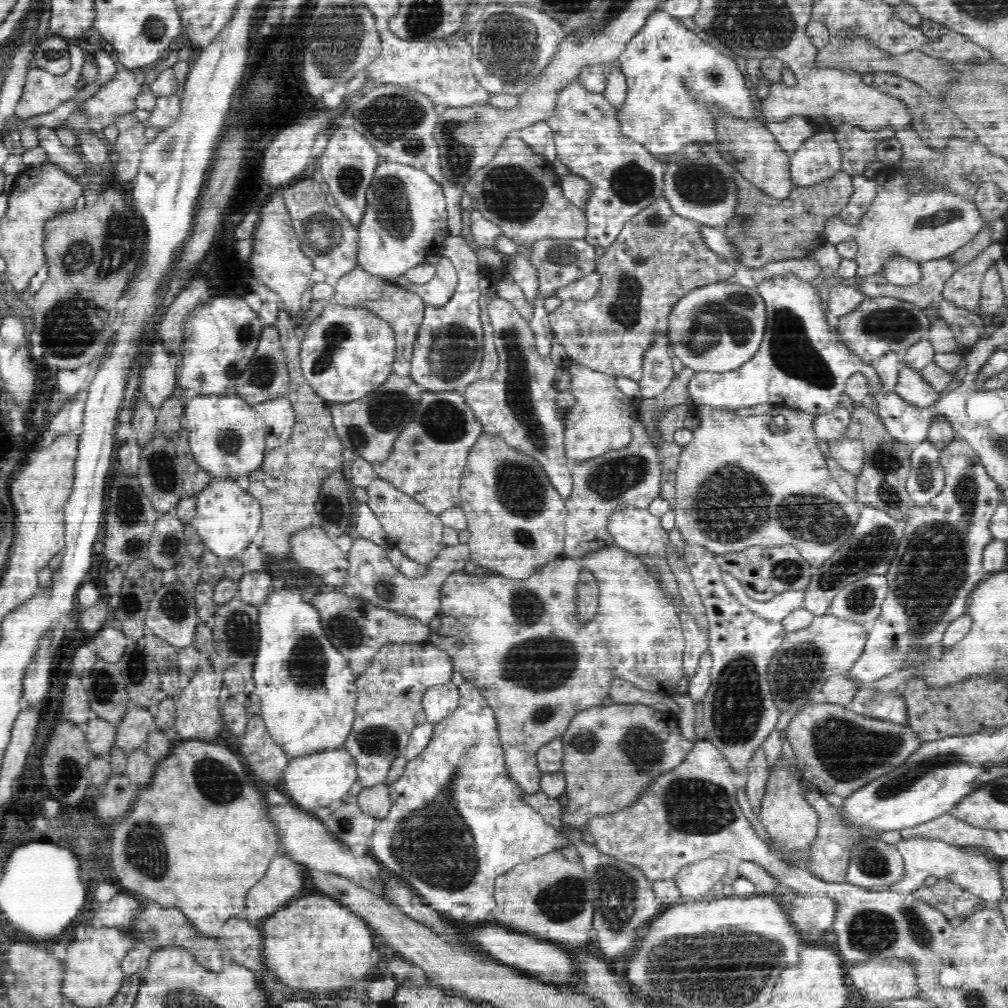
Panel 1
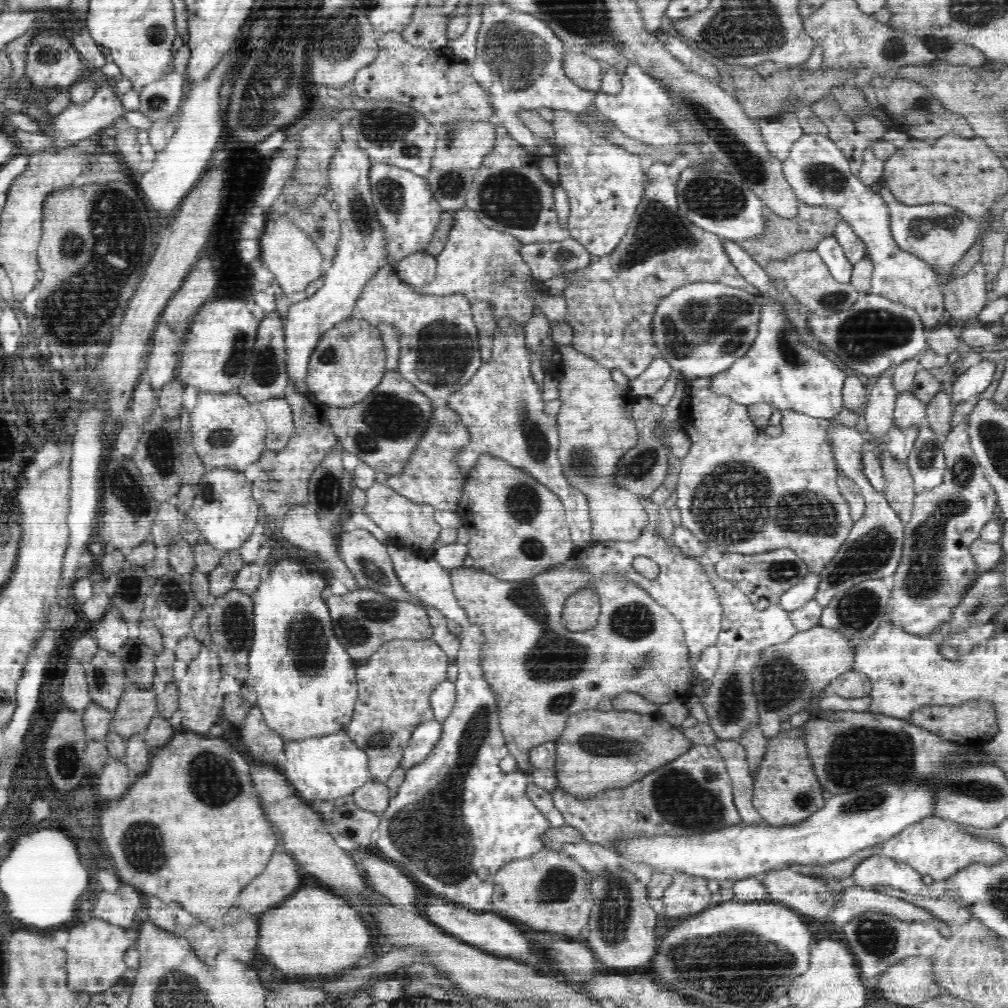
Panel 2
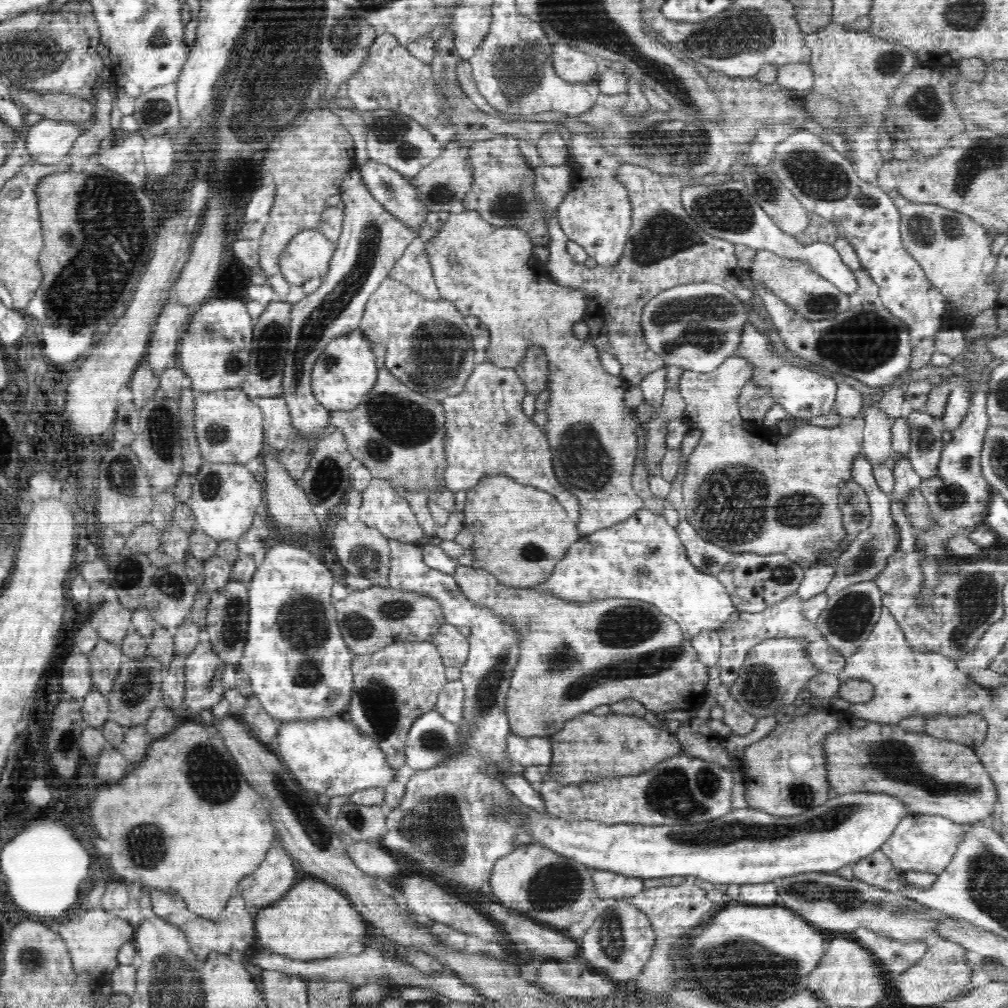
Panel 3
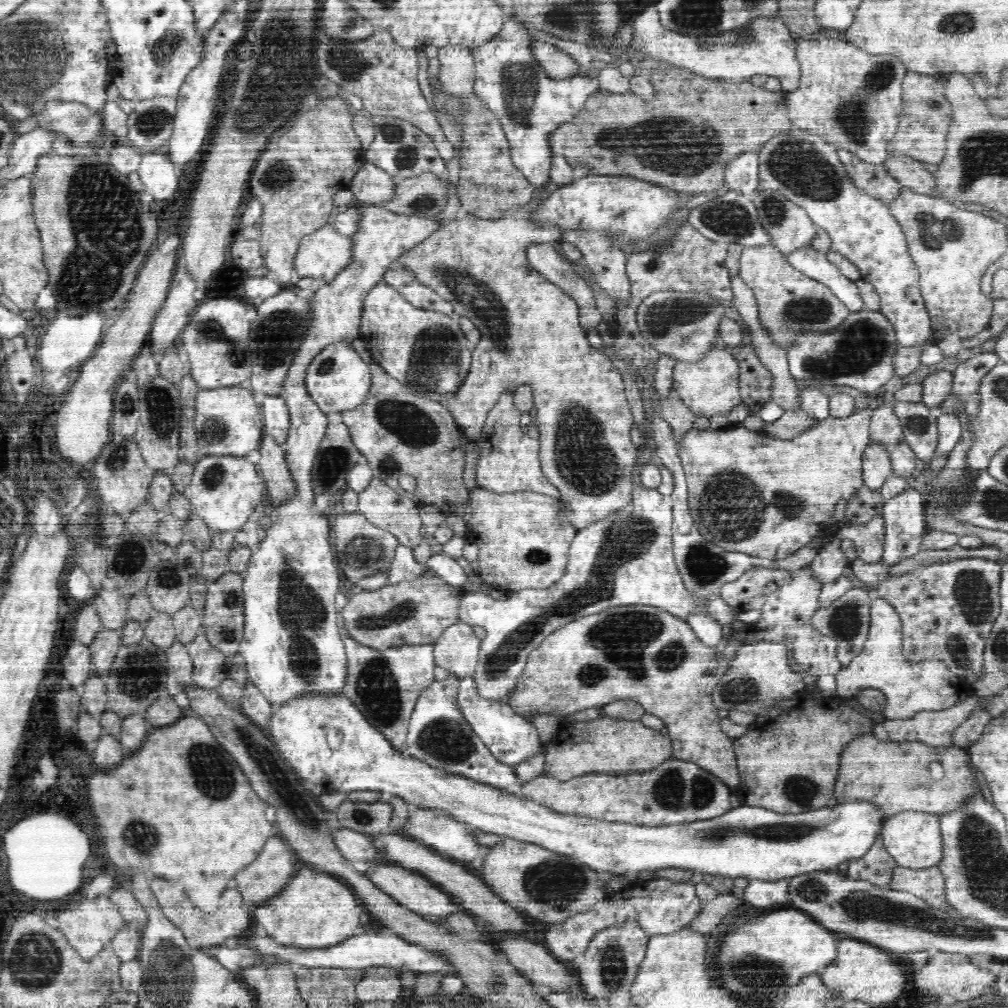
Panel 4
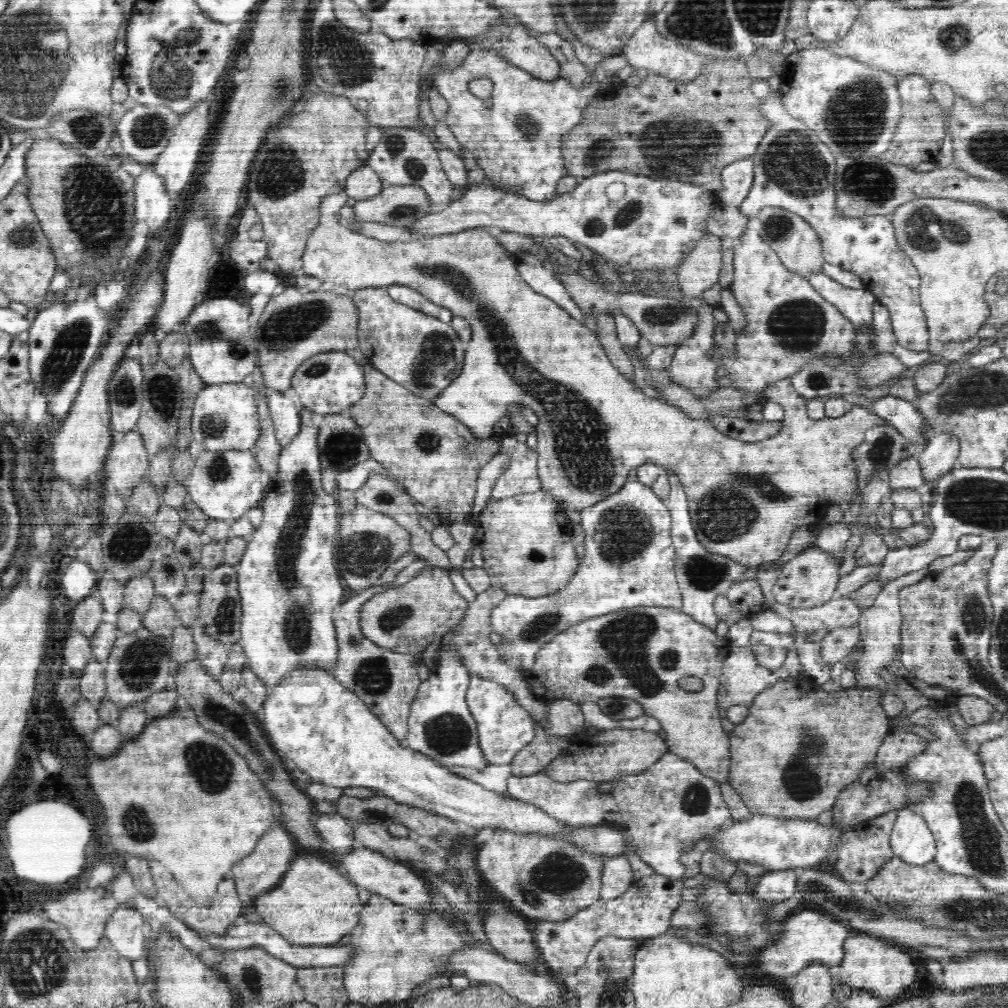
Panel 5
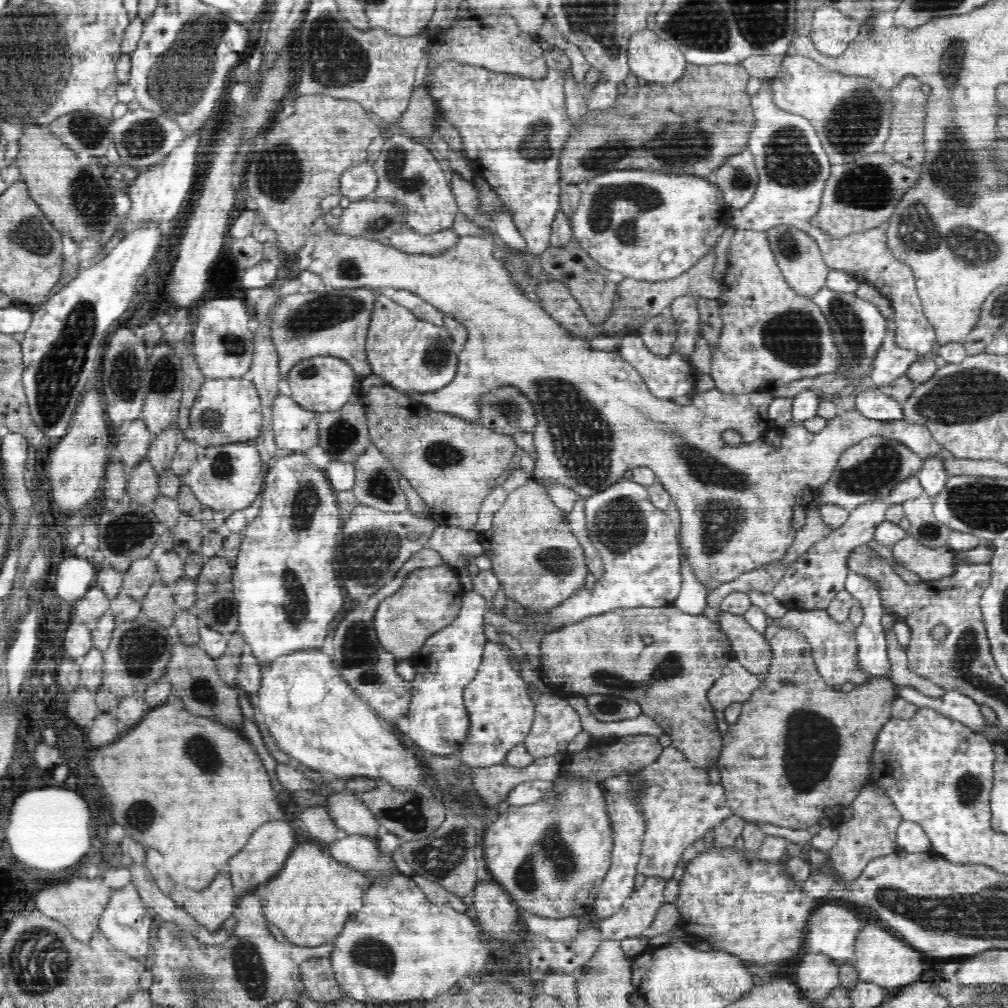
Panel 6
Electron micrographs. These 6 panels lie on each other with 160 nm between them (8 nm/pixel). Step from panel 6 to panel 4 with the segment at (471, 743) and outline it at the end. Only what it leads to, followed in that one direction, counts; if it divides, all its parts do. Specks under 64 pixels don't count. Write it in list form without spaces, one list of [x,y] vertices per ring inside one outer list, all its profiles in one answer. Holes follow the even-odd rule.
[[[460,677],[457,681],[456,703],[461,718],[464,718],[468,726],[472,727],[474,733],[482,739],[483,744],[500,763],[514,766],[525,758],[538,755],[545,750],[532,722],[516,714],[516,711],[509,706],[508,701],[503,703],[487,702],[484,698],[480,698],[472,677]]]

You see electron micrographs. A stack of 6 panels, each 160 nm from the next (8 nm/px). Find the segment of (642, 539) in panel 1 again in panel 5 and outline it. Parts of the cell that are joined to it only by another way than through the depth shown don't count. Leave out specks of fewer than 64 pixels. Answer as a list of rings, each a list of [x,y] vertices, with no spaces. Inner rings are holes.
[[[345,190],[338,194],[328,194],[320,201],[320,216],[318,218],[318,225],[311,235],[307,238],[305,250],[302,255],[303,270],[305,275],[315,277],[320,283],[329,282],[333,285],[342,285],[350,290],[358,290],[360,288],[378,288],[387,287],[392,284],[408,285],[410,288],[416,289],[420,294],[427,297],[434,304],[448,308],[456,316],[464,317],[472,327],[471,340],[465,350],[464,364],[460,376],[453,380],[438,396],[431,401],[440,410],[451,414],[459,421],[468,427],[468,430],[477,437],[490,437],[493,435],[494,426],[497,420],[507,414],[508,408],[512,405],[527,406],[530,410],[534,410],[538,417],[538,424],[534,427],[537,434],[537,447],[535,451],[537,456],[537,472],[540,478],[540,483],[543,490],[546,490],[555,500],[560,500],[560,504],[564,508],[569,508],[574,511],[582,512],[584,508],[595,507],[596,504],[603,503],[604,500],[610,499],[611,496],[616,495],[616,492],[623,490],[627,484],[628,474],[630,470],[634,470],[645,463],[655,463],[662,466],[666,474],[674,473],[680,481],[680,485],[686,491],[688,498],[689,512],[694,530],[696,530],[696,539],[700,545],[712,554],[725,556],[730,560],[739,562],[744,568],[752,568],[754,566],[762,565],[777,561],[780,556],[784,554],[786,546],[790,544],[790,538],[794,534],[794,530],[800,524],[812,524],[813,530],[824,522],[824,515],[827,512],[828,505],[835,502],[848,502],[860,500],[862,493],[859,488],[859,468],[854,461],[854,450],[859,444],[862,444],[865,439],[865,432],[872,428],[872,426],[882,426],[887,424],[887,420],[876,416],[876,413],[870,409],[853,405],[844,416],[838,418],[826,417],[822,420],[812,420],[807,415],[808,400],[804,400],[802,396],[802,432],[778,432],[770,438],[765,438],[762,442],[742,442],[734,440],[722,434],[712,421],[714,416],[708,416],[701,419],[694,419],[688,417],[684,411],[666,404],[662,399],[651,398],[644,394],[642,389],[634,386],[632,381],[628,381],[628,377],[620,373],[620,371],[612,364],[612,361],[607,357],[603,345],[598,340],[596,332],[588,329],[582,322],[568,314],[568,311],[563,309],[559,304],[556,304],[550,297],[544,296],[543,293],[538,293],[532,289],[526,281],[524,281],[523,274],[518,269],[518,256],[516,253],[510,252],[506,246],[500,243],[500,239],[496,237],[495,231],[487,227],[476,227],[464,229],[462,232],[448,233],[445,235],[434,235],[425,237],[422,240],[410,240],[408,242],[382,242],[375,238],[366,237],[358,233],[358,231],[351,230],[344,221],[338,220],[338,211],[343,207],[348,199]]]

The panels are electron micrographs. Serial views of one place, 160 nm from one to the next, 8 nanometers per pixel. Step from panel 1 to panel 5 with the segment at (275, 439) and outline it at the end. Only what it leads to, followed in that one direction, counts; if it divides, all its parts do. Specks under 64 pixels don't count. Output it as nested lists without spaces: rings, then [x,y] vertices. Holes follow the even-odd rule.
[[[266,390],[265,394],[277,439],[282,446],[288,446],[300,428],[300,405],[291,391]]]

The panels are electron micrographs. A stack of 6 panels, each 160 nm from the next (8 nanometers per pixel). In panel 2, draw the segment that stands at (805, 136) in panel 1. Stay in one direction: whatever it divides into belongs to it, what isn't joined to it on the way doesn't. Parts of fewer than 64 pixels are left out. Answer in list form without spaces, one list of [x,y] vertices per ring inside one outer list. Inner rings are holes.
[[[782,112],[757,121],[768,152],[778,160],[783,161],[791,148],[804,136],[798,117],[793,112]]]

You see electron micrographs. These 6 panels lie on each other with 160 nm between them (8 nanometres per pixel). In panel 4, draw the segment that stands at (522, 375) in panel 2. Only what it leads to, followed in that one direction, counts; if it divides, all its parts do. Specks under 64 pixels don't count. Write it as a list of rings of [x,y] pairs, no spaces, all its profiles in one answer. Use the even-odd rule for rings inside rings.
[[[506,387],[497,398],[496,404],[489,409],[485,424],[481,426],[480,438],[476,444],[482,448],[480,462],[476,466],[478,485],[494,493],[536,492],[562,501],[559,489],[544,477],[543,464],[538,462],[538,442],[520,440],[526,438],[520,432],[520,416],[522,412],[515,407],[514,389]],[[492,438],[492,440],[484,440]]]

